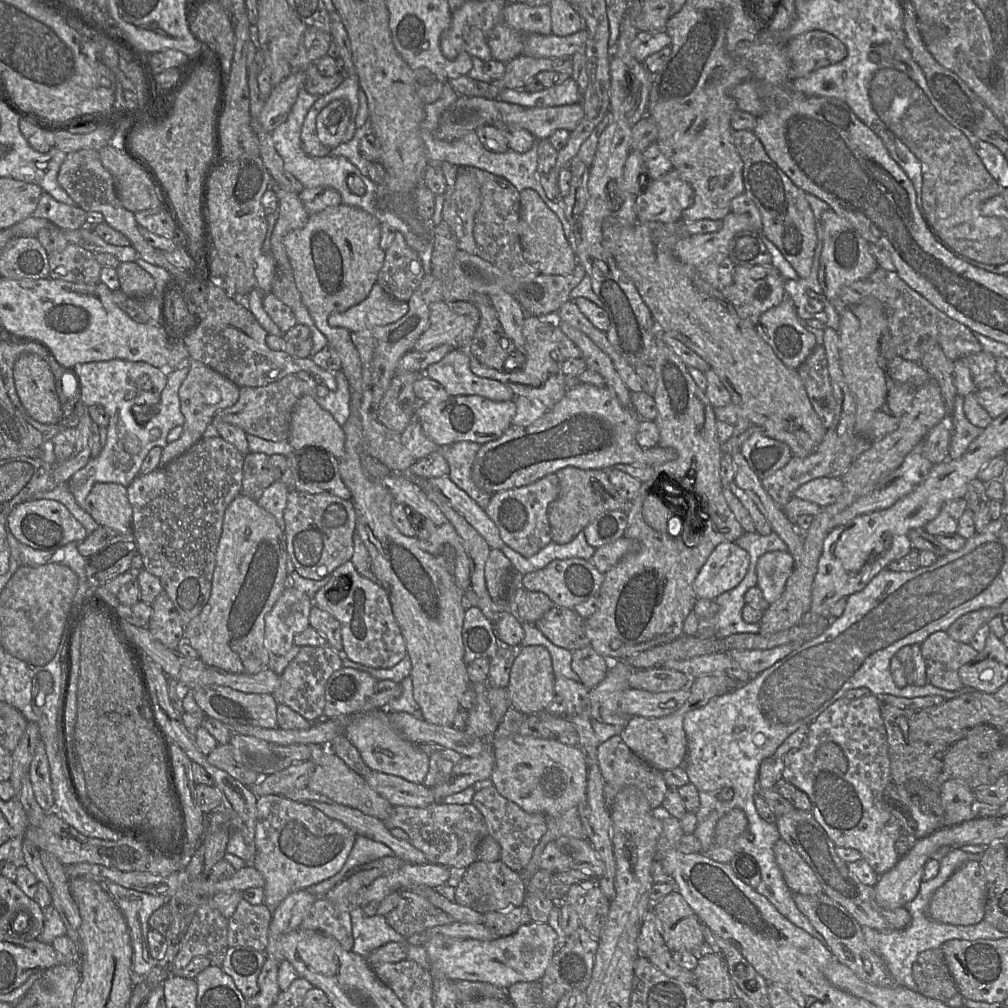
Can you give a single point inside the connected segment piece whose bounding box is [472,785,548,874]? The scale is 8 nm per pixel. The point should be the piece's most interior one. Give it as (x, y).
(518, 832)

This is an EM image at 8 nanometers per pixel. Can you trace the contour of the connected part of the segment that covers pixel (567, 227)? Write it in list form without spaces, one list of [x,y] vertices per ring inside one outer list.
[[[444,80],[442,95],[432,104],[425,105],[425,118],[420,125],[420,137],[424,142],[426,156],[428,160],[432,163],[438,162],[448,162],[451,165],[458,167],[472,167],[477,168],[482,171],[486,171],[495,176],[501,177],[509,181],[519,192],[525,189],[535,190],[545,204],[557,215],[559,218],[566,239],[571,244],[573,250],[575,251],[574,237],[572,233],[571,223],[566,218],[563,205],[560,200],[550,200],[547,198],[545,191],[540,184],[537,178],[537,162],[538,162],[538,153],[537,153],[537,141],[534,145],[525,153],[518,153],[514,150],[508,149],[503,153],[495,153],[486,149],[483,144],[480,142],[477,134],[474,131],[471,131],[459,139],[456,139],[451,142],[441,141],[434,137],[434,131],[436,130],[440,117],[442,113],[448,109],[459,97],[457,93],[452,89],[448,80]]]

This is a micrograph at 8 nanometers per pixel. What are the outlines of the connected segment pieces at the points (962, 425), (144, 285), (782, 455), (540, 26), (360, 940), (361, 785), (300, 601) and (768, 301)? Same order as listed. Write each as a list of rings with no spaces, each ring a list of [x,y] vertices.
[[[957,395],[954,407],[948,415],[952,437],[949,447],[949,459],[960,458],[967,450],[970,443],[976,439],[983,429],[972,425],[964,414],[964,397]]]
[[[120,262],[116,267],[119,289],[132,298],[147,298],[155,288],[154,278],[136,262]]]
[[[760,433],[748,437],[739,451],[760,480],[784,467],[793,457],[788,445]]]
[[[506,3],[502,22],[494,26],[487,36],[492,58],[507,63],[521,55],[522,36],[528,33],[552,34],[549,5]]]
[[[352,907],[350,918],[353,934],[352,951],[364,958],[389,942],[406,940],[387,923],[385,916],[376,914],[368,917],[361,907]]]
[[[310,745],[311,760],[315,764],[314,772],[307,788],[322,794],[333,801],[360,810],[362,813],[385,820],[392,812],[393,805],[373,790],[366,779],[357,774],[340,759],[327,745]]]
[[[287,585],[265,616],[264,638],[272,656],[285,655],[294,645],[295,635],[309,627],[312,598]]]
[[[736,265],[732,273],[732,282],[718,289],[733,305],[738,316],[755,326],[763,313],[781,303],[785,293],[784,283],[785,278],[772,265]]]

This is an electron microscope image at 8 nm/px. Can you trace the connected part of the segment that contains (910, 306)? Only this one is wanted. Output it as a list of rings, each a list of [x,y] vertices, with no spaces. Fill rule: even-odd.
[[[878,267],[866,278],[842,287],[836,298],[830,303],[840,315],[848,306],[861,304],[865,300],[877,300],[883,304],[887,311],[893,348],[897,355],[905,360],[919,363],[921,359],[920,341],[928,337],[935,339],[945,356],[952,361],[963,359],[983,350],[975,334],[968,327],[938,310],[922,295],[909,287],[896,271]]]

